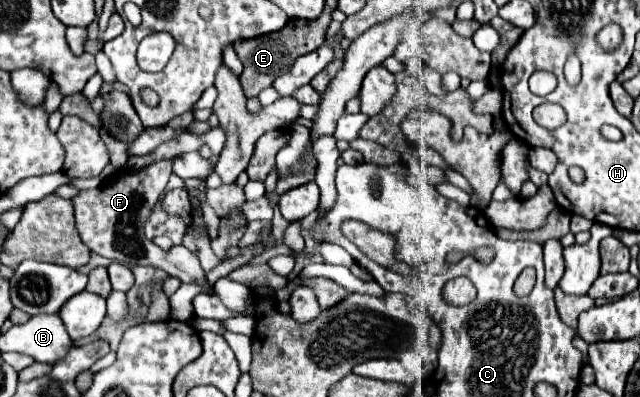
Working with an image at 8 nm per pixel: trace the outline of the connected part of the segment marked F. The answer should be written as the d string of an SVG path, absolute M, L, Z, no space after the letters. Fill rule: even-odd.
M173 158L157 160L139 172L131 172L129 168L119 168L101 186L91 190L81 190L77 196L71 198L75 208L75 224L81 242L91 252L97 252L105 258L117 260L127 266L137 266L137 264L155 266L165 270L169 276L179 278L181 282L205 284L205 272L201 270L199 258L191 250L187 250L181 244L163 250L151 240L147 240L143 234L143 222L151 214L153 206L159 202L159 196L165 192L171 174L173 174Z

